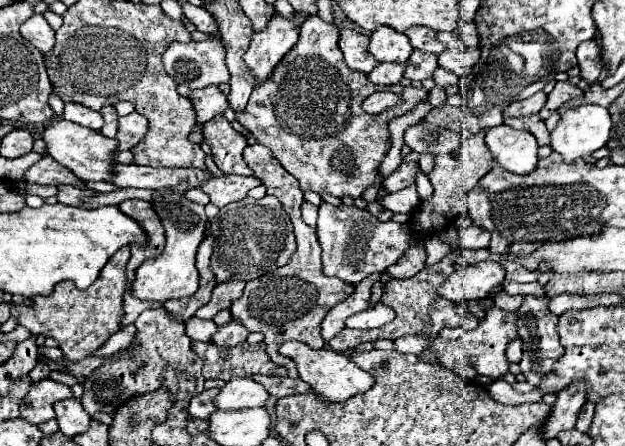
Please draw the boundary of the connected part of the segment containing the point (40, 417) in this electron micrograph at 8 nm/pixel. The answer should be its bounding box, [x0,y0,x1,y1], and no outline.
[21,378,73,424]

